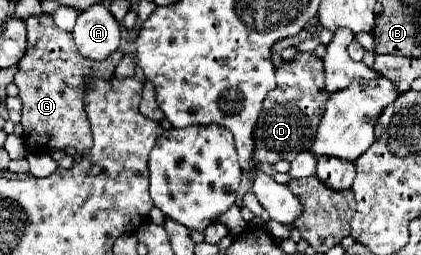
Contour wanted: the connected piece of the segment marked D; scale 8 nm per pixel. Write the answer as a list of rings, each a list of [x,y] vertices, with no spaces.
[[[311,52],[299,54],[295,60],[283,62],[283,66],[277,68],[277,88],[267,94],[255,128],[257,148],[253,158],[257,164],[275,164],[279,160],[293,162],[297,154],[311,148],[329,98],[329,92],[323,88],[323,76],[323,60]]]

